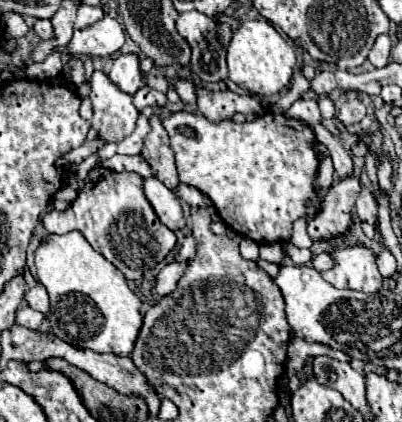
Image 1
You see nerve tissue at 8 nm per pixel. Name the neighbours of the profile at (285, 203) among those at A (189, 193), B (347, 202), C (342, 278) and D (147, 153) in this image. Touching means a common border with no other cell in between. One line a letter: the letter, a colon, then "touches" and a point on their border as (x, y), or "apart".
A: touches (200, 191)
B: touches (319, 210)
C: apart
D: touches (171, 149)

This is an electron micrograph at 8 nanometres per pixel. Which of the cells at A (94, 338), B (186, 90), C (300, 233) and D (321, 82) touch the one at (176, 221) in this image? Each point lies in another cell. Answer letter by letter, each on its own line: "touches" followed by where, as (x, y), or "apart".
A: apart
B: apart
C: apart
D: apart

